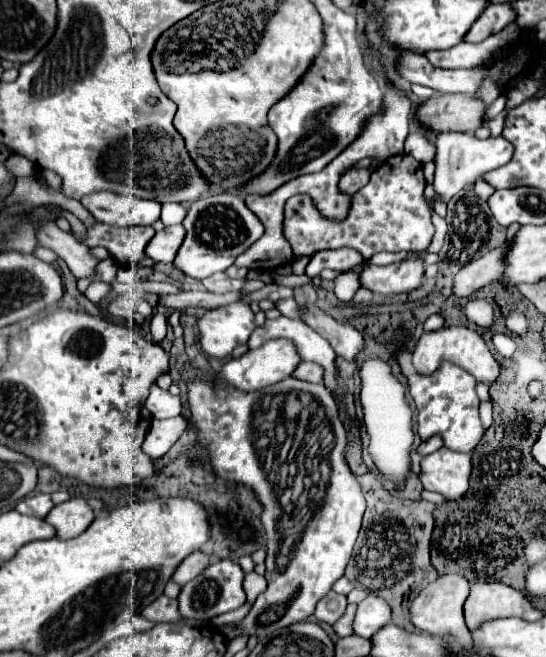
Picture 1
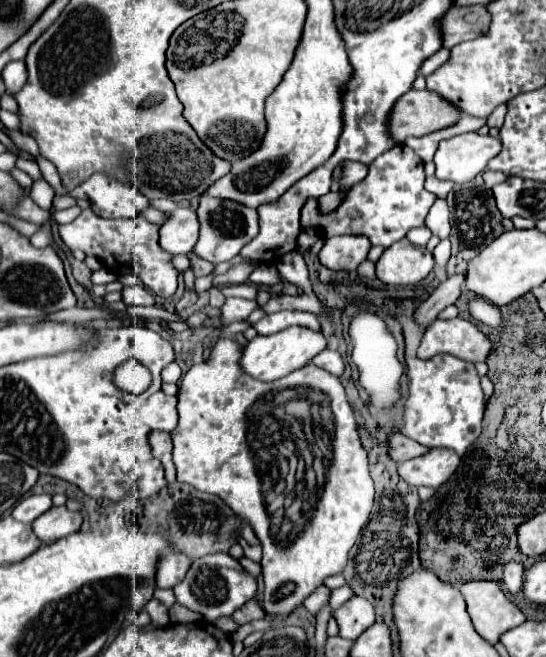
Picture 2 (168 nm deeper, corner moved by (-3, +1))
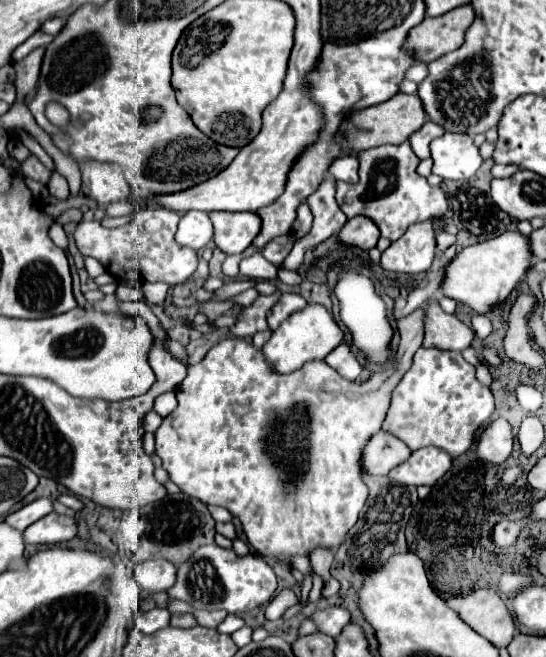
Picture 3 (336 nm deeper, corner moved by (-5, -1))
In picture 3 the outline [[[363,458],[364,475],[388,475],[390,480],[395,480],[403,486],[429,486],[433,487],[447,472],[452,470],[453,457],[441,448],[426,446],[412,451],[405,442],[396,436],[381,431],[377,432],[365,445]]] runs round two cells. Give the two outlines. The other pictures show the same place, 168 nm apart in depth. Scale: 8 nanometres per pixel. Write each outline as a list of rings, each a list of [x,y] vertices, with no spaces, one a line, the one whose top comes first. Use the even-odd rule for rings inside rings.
[[[381,431],[377,432],[365,445],[363,458],[364,475],[389,475],[398,464],[409,459],[412,450],[396,436]]]
[[[426,446],[412,451],[409,459],[393,468],[388,476],[403,486],[433,487],[452,470],[453,459],[441,448]]]

